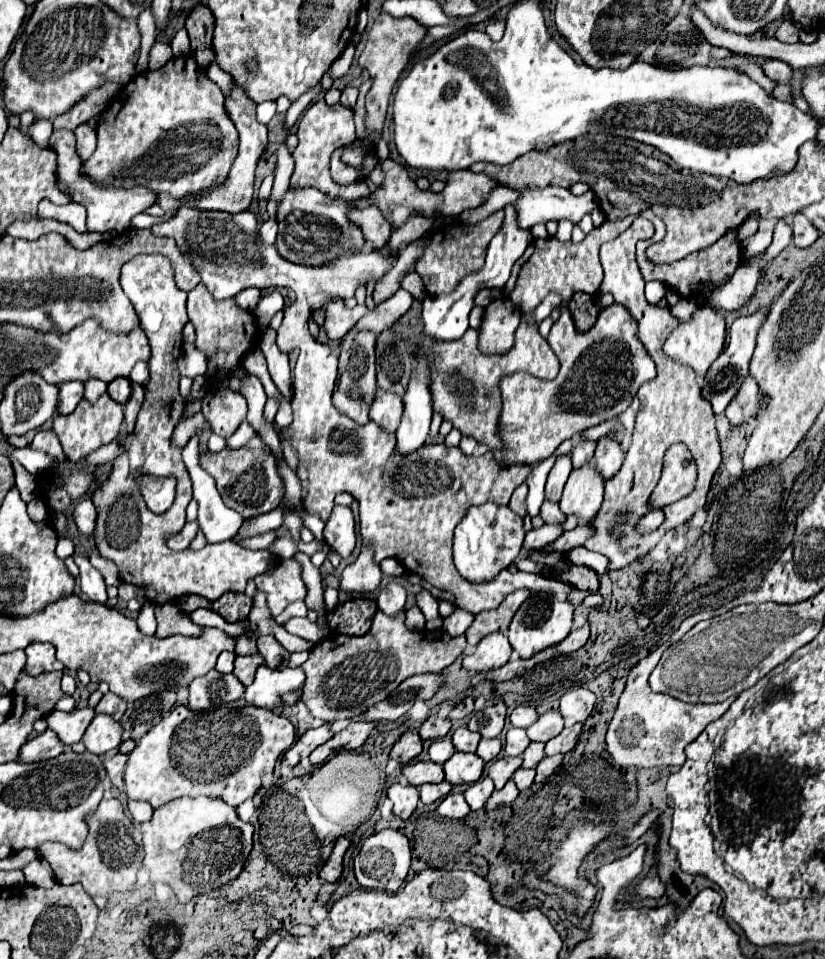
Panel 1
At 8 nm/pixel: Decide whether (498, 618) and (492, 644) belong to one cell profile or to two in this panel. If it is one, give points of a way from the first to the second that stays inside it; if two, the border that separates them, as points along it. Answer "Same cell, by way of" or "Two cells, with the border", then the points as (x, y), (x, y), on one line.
Two cells, with the border (469, 650), (473, 650), (475, 647), (477, 647), (477, 645), (479, 645), (479, 643), (487, 635), (490, 635), (491, 633), (499, 632), (506, 634)

